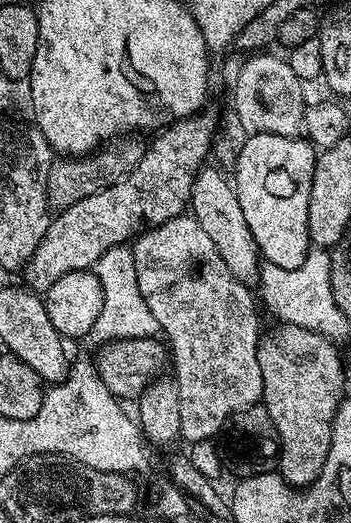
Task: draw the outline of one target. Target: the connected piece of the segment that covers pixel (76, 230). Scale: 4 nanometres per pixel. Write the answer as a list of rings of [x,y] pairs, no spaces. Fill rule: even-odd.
[[[194,112],[190,117],[183,117],[182,120],[165,126],[155,136],[159,137],[145,146],[143,158],[126,178],[104,190],[96,191],[94,195],[59,212],[51,220],[48,231],[44,231],[44,239],[40,239],[40,247],[36,247],[32,259],[28,259],[24,270],[27,281],[25,284],[34,293],[45,295],[52,287],[52,283],[56,283],[56,279],[64,279],[64,275],[81,269],[93,270],[98,264],[100,255],[104,255],[117,245],[126,245],[139,231],[147,227],[163,225],[165,221],[183,216],[190,204],[192,183],[196,183],[196,175],[207,164],[206,156],[210,157],[215,148],[214,132],[218,129],[218,121],[212,114],[206,112]]]

